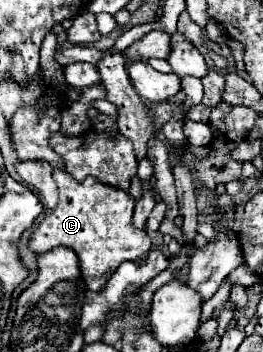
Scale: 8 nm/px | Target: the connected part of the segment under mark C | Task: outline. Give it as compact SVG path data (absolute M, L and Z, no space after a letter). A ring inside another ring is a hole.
M55 170L53 180L59 188L59 204L51 210L39 228L33 232L29 248L33 252L49 252L57 246L69 246L77 252L81 272L89 290L99 292L111 278L111 272L125 260L139 260L151 248L151 238L145 230L131 224L135 200L129 192L107 186L97 178L85 178L77 182L65 170Z

